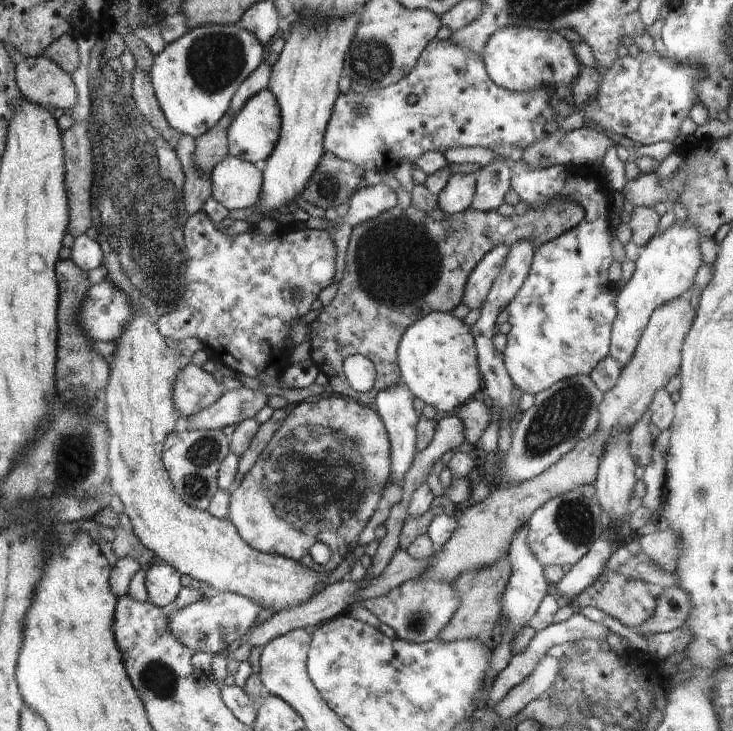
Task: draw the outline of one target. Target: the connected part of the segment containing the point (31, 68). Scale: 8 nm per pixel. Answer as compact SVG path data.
M14 56L17 81L25 100L52 112L71 112L78 93L71 74L49 58Z

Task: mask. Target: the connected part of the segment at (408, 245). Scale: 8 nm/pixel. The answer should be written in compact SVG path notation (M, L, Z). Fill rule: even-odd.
M556 197L542 209L528 209L522 215L505 217L498 211L481 211L470 206L459 213L445 213L436 206L424 212L414 205L402 208L398 203L394 208L362 222L352 229L345 268L336 296L321 310L308 318L310 328L310 360L314 361L319 372L323 372L332 386L333 394L358 401L362 405L374 407L376 395L394 383L399 376L397 350L404 331L418 319L438 311L450 314L463 302L465 284L474 267L495 246L511 247L520 241L529 241L533 250L539 249L552 239L579 225L585 216L583 207L567 197ZM384 284L394 284L396 288L388 290ZM350 355L362 355L369 358L375 366L374 386L365 393L356 392L343 371L343 362Z

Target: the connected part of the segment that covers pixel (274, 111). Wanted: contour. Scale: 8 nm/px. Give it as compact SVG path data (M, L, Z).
M270 89L261 90L244 103L227 128L229 155L261 166L273 153L280 131L281 108L278 101Z

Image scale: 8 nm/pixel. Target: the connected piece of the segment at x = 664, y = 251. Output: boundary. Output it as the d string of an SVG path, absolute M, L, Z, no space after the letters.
M690 219L682 224L674 223L668 229L656 233L639 250L634 260L635 270L627 285L617 293L617 315L611 328L609 355L624 366L634 354L650 315L659 306L674 297L685 296L693 286L698 267L703 265L700 250L703 234Z

